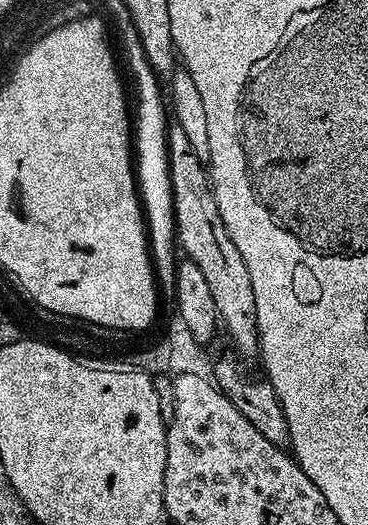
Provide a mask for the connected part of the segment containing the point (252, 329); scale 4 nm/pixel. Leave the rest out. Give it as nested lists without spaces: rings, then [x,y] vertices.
[[[172,124],[167,130],[167,155],[178,248],[183,248],[185,257],[197,264],[205,275],[218,320],[223,329],[227,328],[232,347],[241,356],[254,358],[259,348],[259,328],[255,318],[257,303],[253,299],[253,279],[249,279],[249,267],[245,267],[241,251],[233,247],[233,239],[229,239],[229,231],[225,231],[215,194],[211,192],[211,179],[205,162],[195,154],[179,125]]]

